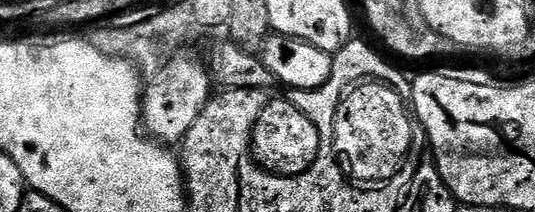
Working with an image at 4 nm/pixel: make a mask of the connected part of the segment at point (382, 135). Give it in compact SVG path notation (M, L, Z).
M370 80L367 82L359 83L356 87L353 87L344 97L343 101L340 102L338 112L335 114L335 144L333 150L336 154L336 160L340 165L341 170L343 171L345 177L348 177L351 181L354 181L358 184L384 184L394 175L398 174L401 171L402 162L405 160L411 146L412 138L414 136L414 122L411 118L405 97L403 98L399 95L400 92L387 83L379 82L376 80Z

